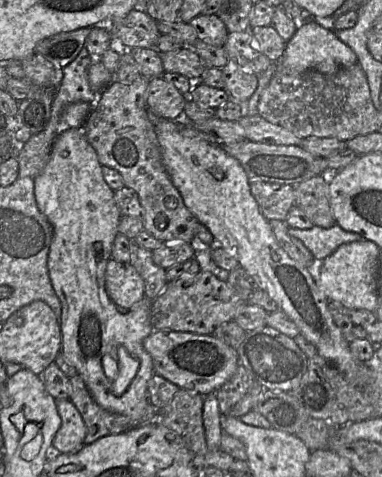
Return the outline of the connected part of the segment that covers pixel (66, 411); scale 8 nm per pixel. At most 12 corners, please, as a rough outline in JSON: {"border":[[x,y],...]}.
{"border":[[55,399],[61,417],[52,446],[61,453],[85,445],[86,427],[69,399]]}

